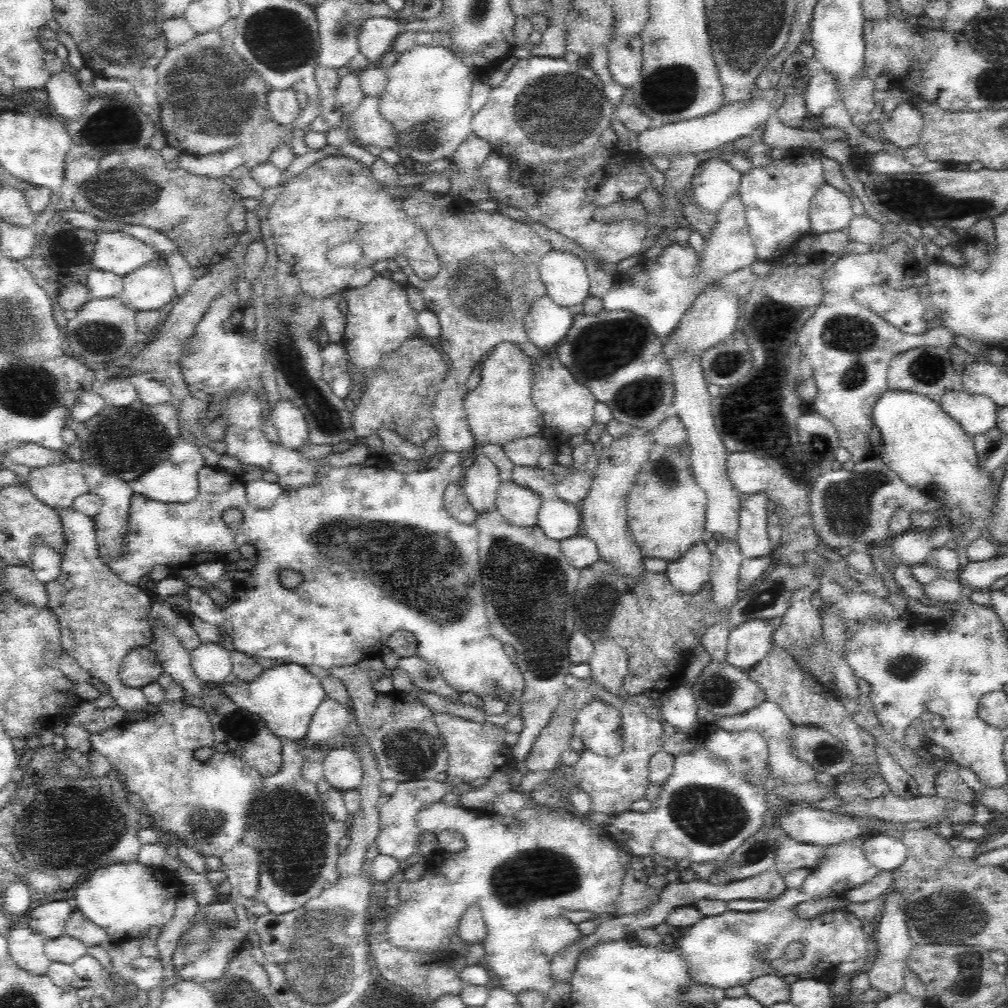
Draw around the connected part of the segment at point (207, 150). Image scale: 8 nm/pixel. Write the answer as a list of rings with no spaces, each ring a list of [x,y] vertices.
[[[212,30],[206,34],[195,35],[185,44],[167,49],[156,66],[156,72],[159,122],[162,123],[161,130],[167,140],[167,146],[197,157],[240,147],[240,153],[244,157],[242,164],[251,169],[268,161],[276,147],[291,142],[294,126],[278,124],[271,119],[267,105],[267,94],[271,88],[256,69],[235,51],[232,43],[224,42],[219,31]]]

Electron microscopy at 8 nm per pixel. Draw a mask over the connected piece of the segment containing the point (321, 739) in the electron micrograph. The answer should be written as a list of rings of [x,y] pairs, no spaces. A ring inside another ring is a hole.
[[[326,696],[314,712],[306,745],[310,747],[336,747],[345,738],[344,734],[350,726],[349,712],[334,699]]]

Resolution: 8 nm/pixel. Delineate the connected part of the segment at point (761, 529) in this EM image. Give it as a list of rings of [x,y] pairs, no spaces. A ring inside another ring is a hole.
[[[760,491],[742,501],[737,543],[746,557],[769,555],[773,547],[767,533],[768,493]]]

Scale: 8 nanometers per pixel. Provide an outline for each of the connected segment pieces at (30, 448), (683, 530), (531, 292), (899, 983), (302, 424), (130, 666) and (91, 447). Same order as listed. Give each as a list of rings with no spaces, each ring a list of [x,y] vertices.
[[[34,443],[21,444],[9,450],[6,454],[11,462],[24,464],[24,466],[29,466],[31,469],[42,468],[49,464],[58,464],[66,459],[66,453]]]
[[[652,442],[646,462],[638,470],[626,498],[630,534],[648,558],[678,560],[693,544],[702,540],[707,496],[691,472],[690,452]]]
[[[421,188],[414,194],[406,196],[402,201],[403,209],[408,213],[409,219],[414,224],[422,226],[429,234],[430,245],[440,260],[439,272],[431,280],[421,280],[408,263],[406,257],[399,255],[395,257],[396,263],[407,277],[407,284],[415,286],[426,303],[426,309],[438,316],[441,326],[440,348],[452,362],[449,374],[444,378],[440,390],[438,390],[434,406],[431,410],[435,422],[438,439],[437,452],[459,452],[461,454],[475,453],[479,446],[470,431],[466,420],[466,411],[463,400],[468,389],[466,384],[476,364],[482,360],[482,356],[492,352],[492,349],[502,342],[512,343],[519,346],[523,353],[532,360],[538,360],[542,352],[534,348],[525,329],[525,317],[530,311],[532,303],[542,296],[547,295],[546,285],[541,282],[538,264],[540,260],[553,249],[550,242],[543,240],[538,232],[530,225],[514,220],[498,211],[484,212],[476,204],[450,201],[448,194],[426,192]]]
[[[895,889],[888,890],[882,897],[882,909],[875,922],[874,939],[877,948],[876,958],[867,971],[870,986],[886,996],[901,992],[904,988],[904,968],[907,968],[904,960],[916,943],[908,932],[903,894]]]
[[[280,398],[271,412],[271,419],[280,442],[285,449],[298,450],[308,438],[304,413],[298,405],[287,398]]]
[[[141,646],[127,652],[118,675],[122,684],[140,690],[144,685],[157,681],[162,671],[155,654],[148,646]]]
[[[136,399],[130,406],[105,405],[90,420],[74,422],[71,429],[80,441],[82,461],[88,466],[98,464],[107,476],[120,478],[128,483],[128,470],[136,470],[138,474],[142,474],[168,460],[170,448],[182,438],[180,434],[184,425],[176,402],[150,406]]]

